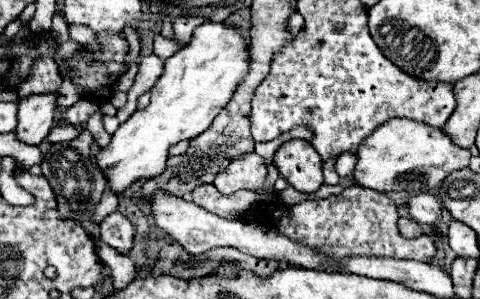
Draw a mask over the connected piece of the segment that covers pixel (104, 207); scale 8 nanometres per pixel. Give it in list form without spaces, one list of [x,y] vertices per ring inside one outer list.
[[[104,192],[102,200],[94,208],[94,224],[100,224],[106,218],[106,214],[114,212],[116,208],[118,208],[118,196],[112,196],[112,192]]]

